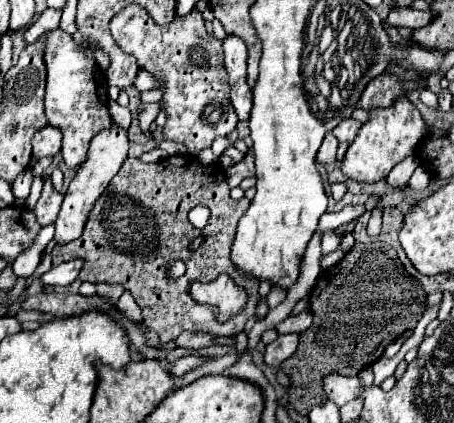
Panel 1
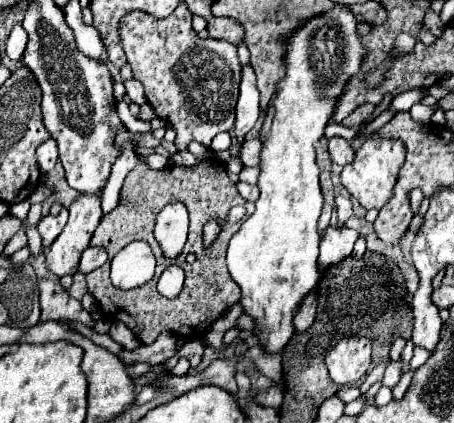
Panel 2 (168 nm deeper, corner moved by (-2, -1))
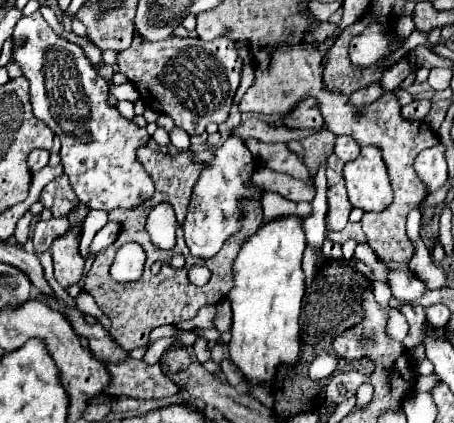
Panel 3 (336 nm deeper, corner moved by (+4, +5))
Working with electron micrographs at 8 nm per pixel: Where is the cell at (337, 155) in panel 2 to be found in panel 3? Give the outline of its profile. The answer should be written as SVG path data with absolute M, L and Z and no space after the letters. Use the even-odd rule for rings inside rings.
M337 136L337 138L335 138L335 148L333 148L333 152L335 152L343 162L349 162L349 160L355 160L355 158L359 156L361 146L359 146L353 138L349 138L349 136Z

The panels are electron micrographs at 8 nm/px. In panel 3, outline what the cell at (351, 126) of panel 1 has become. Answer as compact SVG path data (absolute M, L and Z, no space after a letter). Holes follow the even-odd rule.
M373 82L373 84L369 84L369 86L365 86L365 88L357 90L357 92L353 92L351 94L351 104L355 104L355 106L369 106L377 98L381 98L381 94L383 94L381 82Z

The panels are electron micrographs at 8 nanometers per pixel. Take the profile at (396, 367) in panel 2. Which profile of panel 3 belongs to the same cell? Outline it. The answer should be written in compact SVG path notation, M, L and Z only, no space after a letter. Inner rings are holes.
M369 383L362 384L356 392L356 406L368 404L373 396L373 387Z

